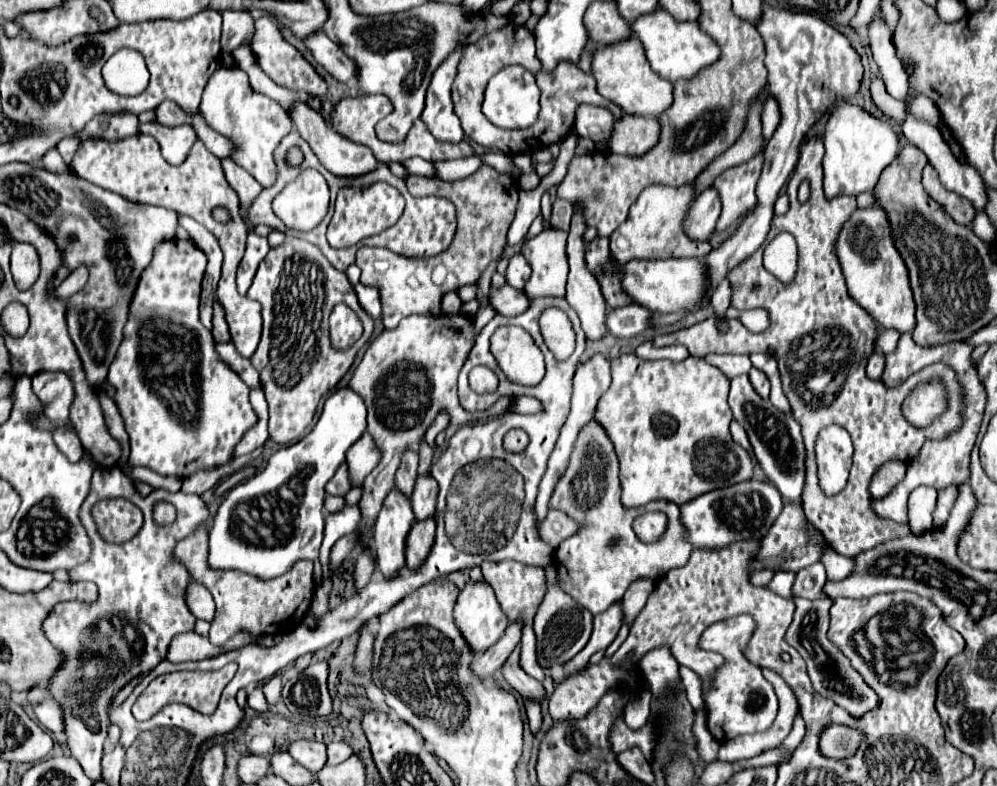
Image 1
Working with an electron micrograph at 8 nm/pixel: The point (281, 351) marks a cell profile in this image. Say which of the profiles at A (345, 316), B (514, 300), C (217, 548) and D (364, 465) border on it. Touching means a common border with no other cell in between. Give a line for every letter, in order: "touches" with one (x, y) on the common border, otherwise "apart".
A: touches (328, 326)
B: apart
C: touches (297, 440)
D: apart

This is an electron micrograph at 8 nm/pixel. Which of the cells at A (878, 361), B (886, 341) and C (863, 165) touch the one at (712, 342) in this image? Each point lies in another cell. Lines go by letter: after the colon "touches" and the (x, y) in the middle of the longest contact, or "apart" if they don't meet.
A: touches (865, 368)
B: touches (876, 339)
C: touches (822, 177)

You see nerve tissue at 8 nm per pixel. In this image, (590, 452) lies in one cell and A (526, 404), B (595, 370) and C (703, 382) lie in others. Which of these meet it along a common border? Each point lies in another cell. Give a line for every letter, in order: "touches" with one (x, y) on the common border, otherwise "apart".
A: apart
B: touches (566, 465)
C: touches (619, 478)

